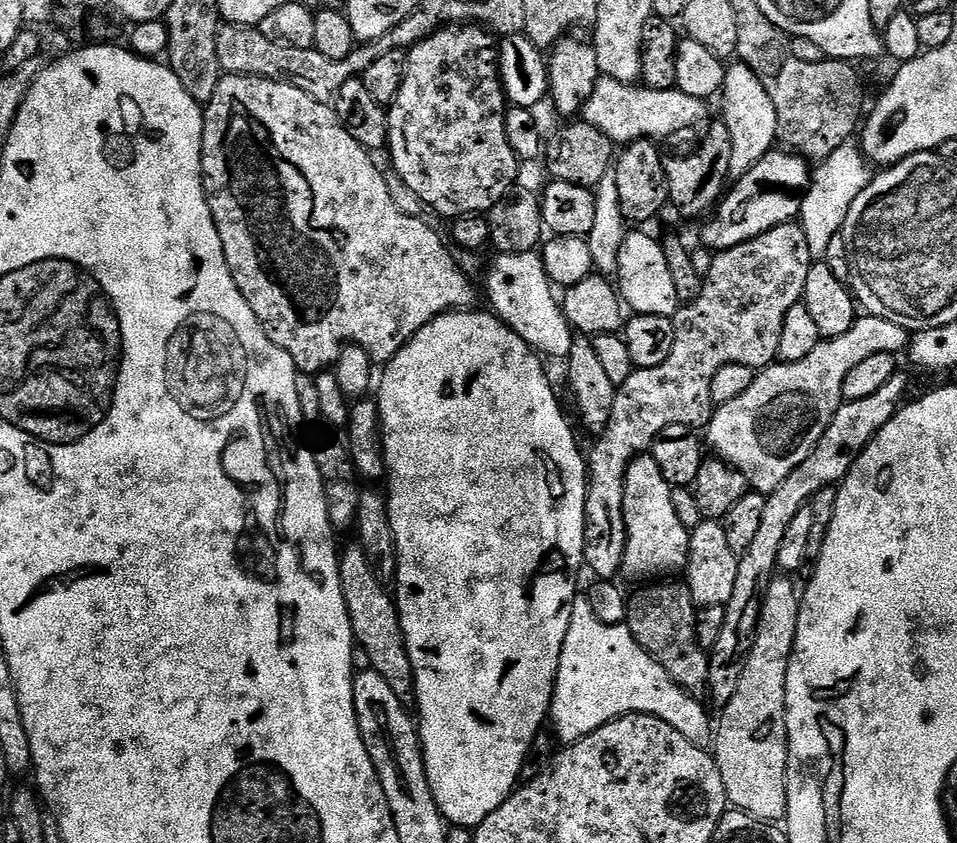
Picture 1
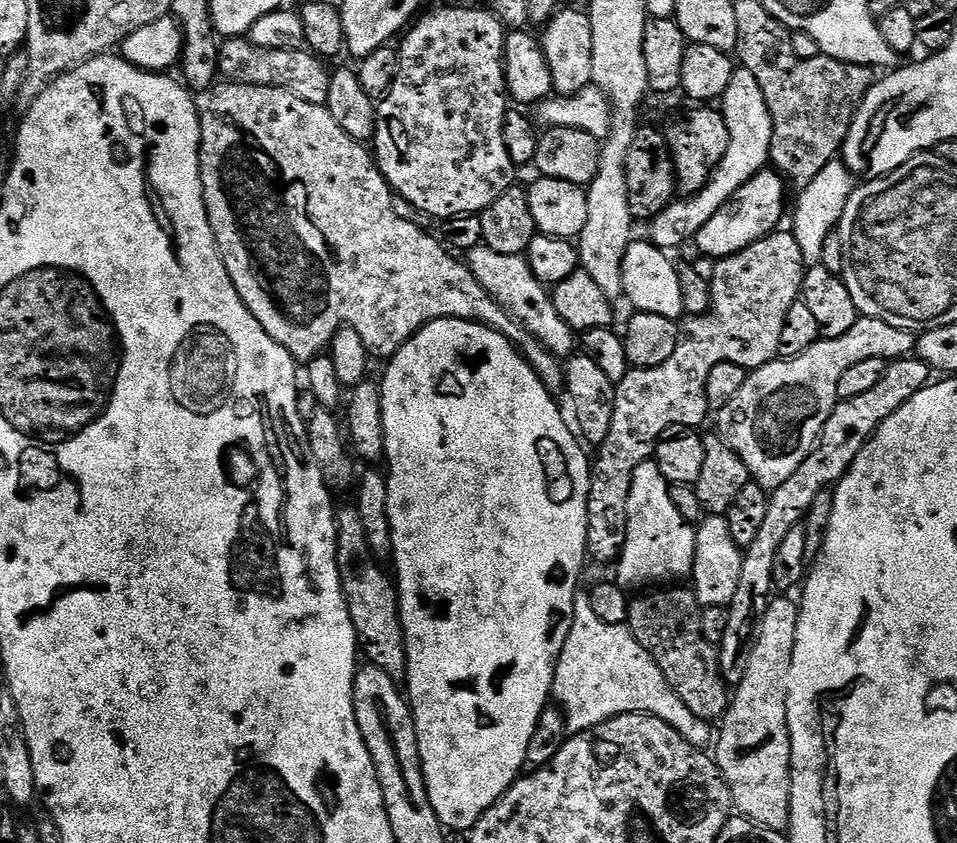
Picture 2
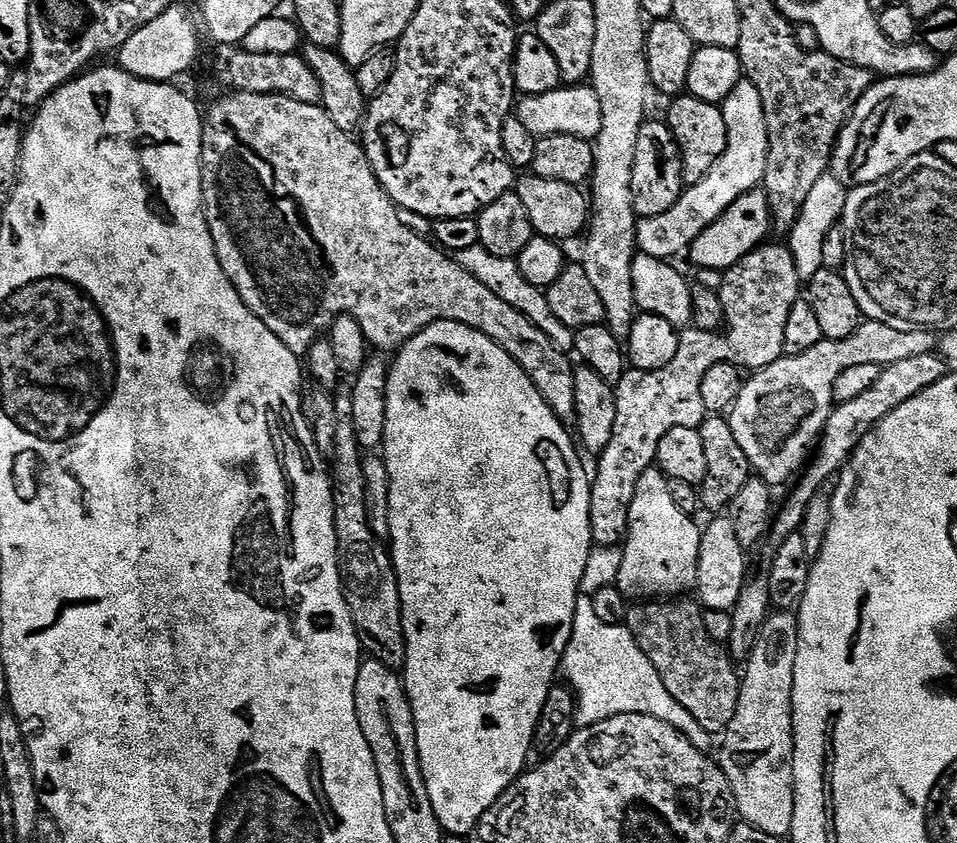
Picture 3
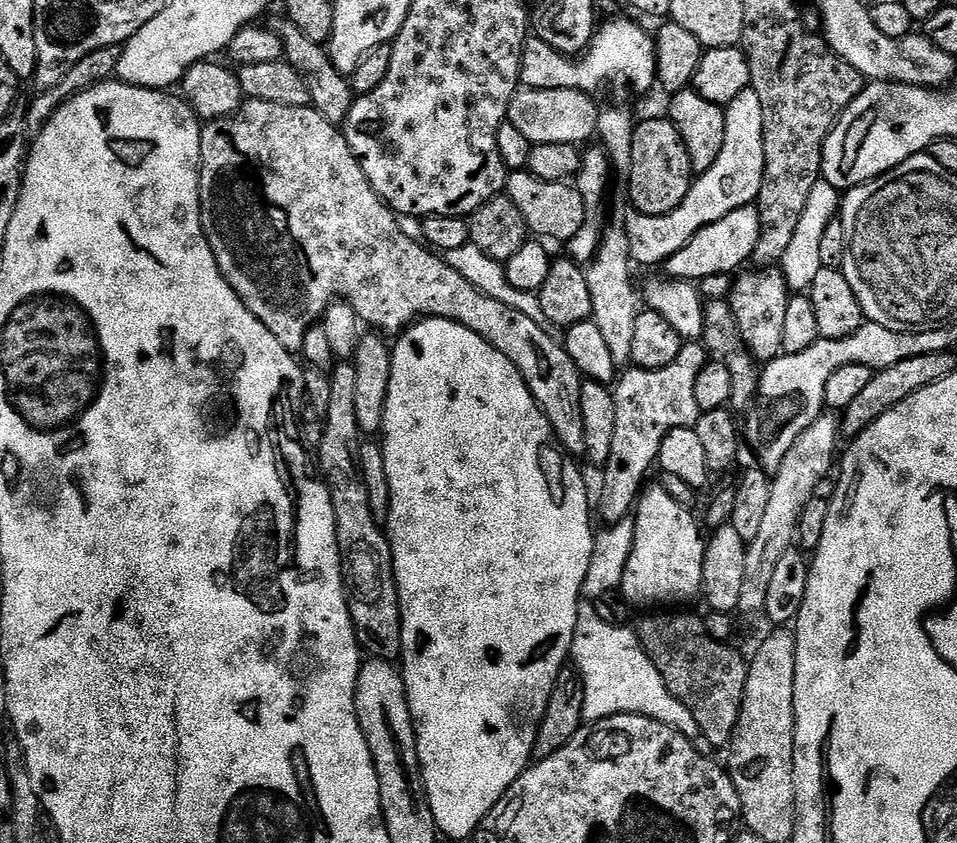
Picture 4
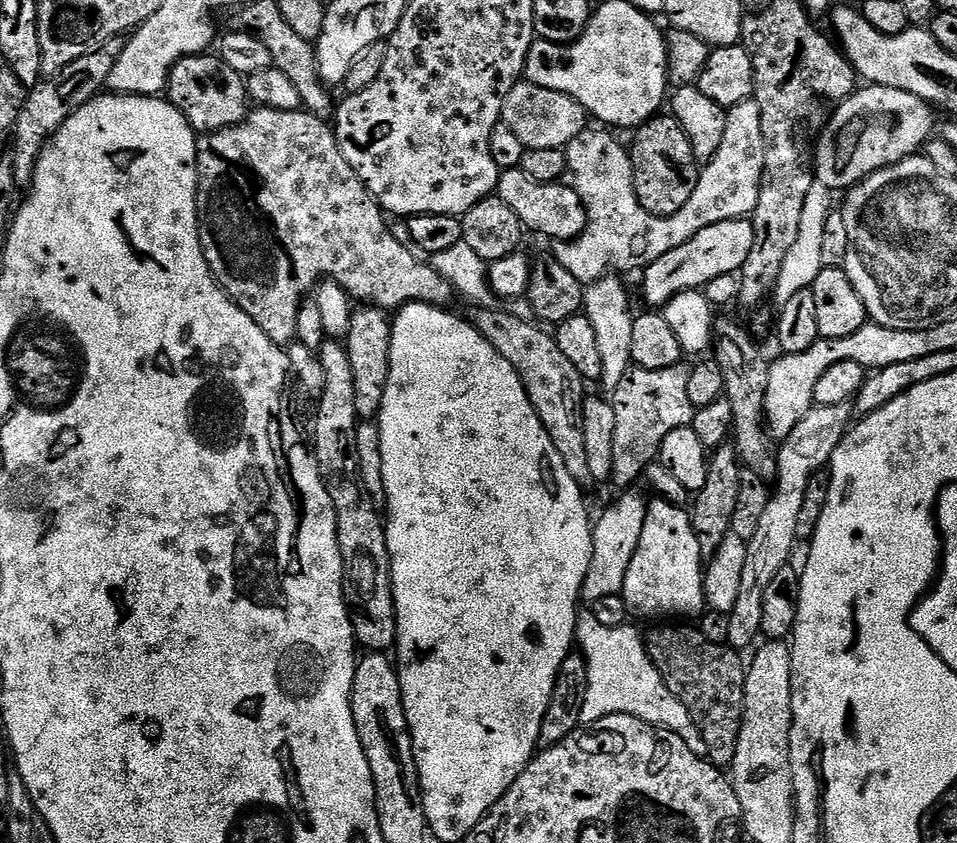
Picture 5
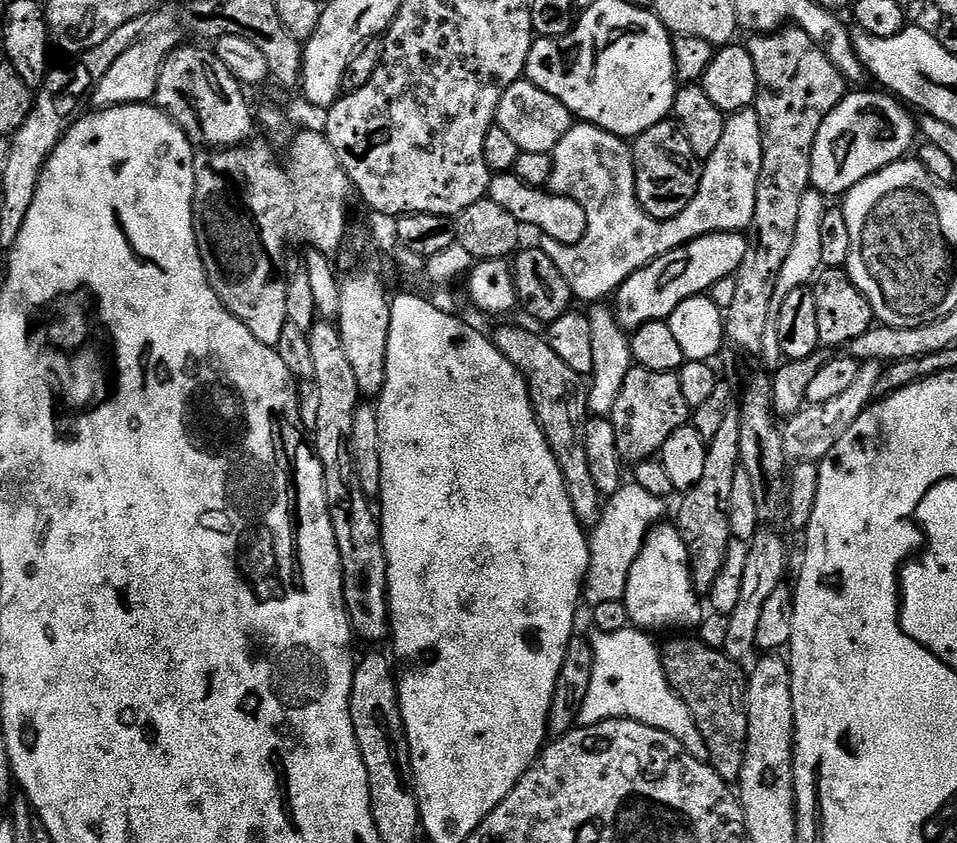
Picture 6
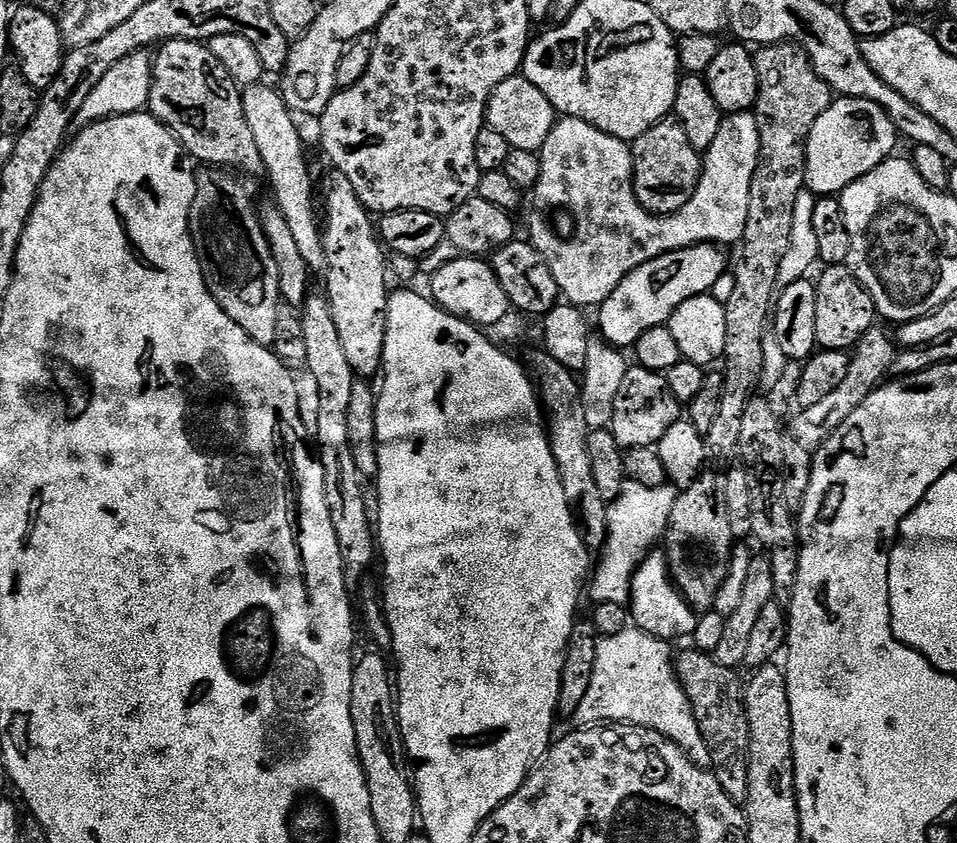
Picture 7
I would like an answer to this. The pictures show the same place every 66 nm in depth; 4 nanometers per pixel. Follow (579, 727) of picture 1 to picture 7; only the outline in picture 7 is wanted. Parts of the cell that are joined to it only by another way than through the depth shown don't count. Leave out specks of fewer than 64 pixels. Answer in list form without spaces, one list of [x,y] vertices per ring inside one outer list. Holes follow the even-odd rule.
[[[629,626],[620,634],[605,636],[598,643],[598,658],[594,661],[594,678],[590,678],[590,690],[582,698],[574,717],[580,726],[604,726],[607,724],[636,724],[639,728],[649,728],[672,740],[696,765],[705,770],[711,769],[710,750],[698,730],[698,722],[692,713],[690,702],[676,677],[674,652],[671,652],[669,641],[659,640],[642,629]]]

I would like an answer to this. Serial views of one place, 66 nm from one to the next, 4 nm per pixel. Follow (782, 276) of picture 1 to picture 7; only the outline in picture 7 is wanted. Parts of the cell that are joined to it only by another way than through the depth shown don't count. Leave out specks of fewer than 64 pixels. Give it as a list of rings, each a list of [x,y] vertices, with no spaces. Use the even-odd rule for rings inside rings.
[[[639,366],[629,367],[626,378],[622,378],[622,387],[618,389],[614,418],[610,425],[614,438],[618,438],[618,446],[625,450],[638,446],[655,448],[662,434],[666,434],[666,430],[670,430],[670,426],[680,419],[682,405],[670,390],[667,375]]]

